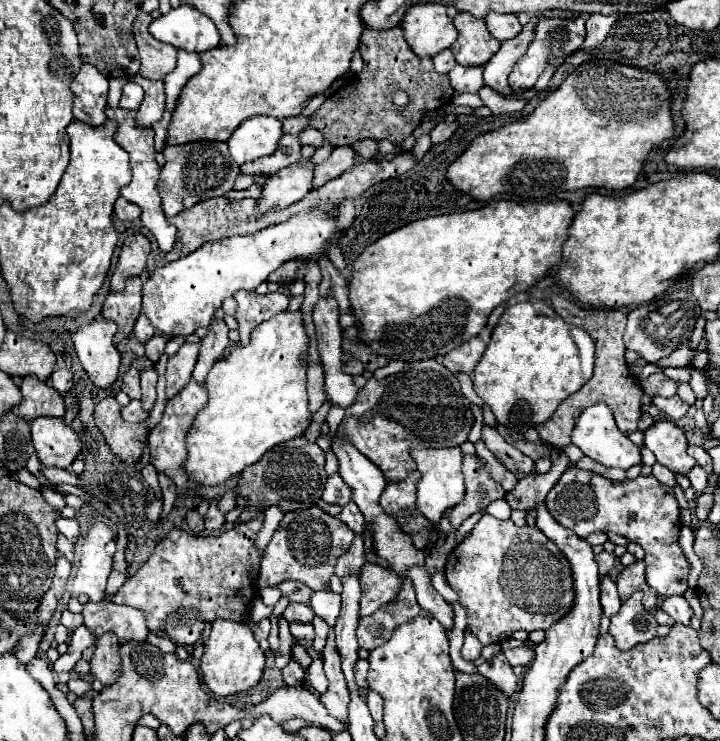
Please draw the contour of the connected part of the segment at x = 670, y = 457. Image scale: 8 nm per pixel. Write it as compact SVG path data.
M671 420L655 422L645 430L645 446L655 454L657 462L675 474L687 474L697 462L687 454L687 438Z

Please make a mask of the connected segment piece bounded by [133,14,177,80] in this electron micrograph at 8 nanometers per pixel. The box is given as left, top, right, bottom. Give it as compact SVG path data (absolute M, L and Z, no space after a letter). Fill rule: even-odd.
M139 14L133 24L135 42L137 42L139 54L141 54L139 74L149 80L163 80L175 68L177 48L163 44L149 34L147 28L149 28L151 20L153 18L149 14Z

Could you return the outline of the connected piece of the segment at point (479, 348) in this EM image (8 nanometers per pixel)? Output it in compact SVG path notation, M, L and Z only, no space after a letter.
M475 336L473 340L453 348L449 354L443 356L443 364L445 368L449 368L451 372L465 372L465 374L471 374L477 366L477 362L481 360L485 352L485 342Z

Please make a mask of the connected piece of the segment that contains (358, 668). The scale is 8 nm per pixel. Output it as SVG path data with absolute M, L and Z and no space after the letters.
M359 660L355 664L355 678L357 678L357 684L359 688L367 688L367 670L369 670L369 662L367 660Z

